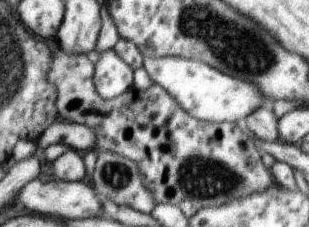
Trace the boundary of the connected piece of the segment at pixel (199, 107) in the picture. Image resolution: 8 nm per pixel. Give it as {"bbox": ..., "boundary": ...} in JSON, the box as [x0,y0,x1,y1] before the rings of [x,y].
{"bbox":[143,56,268,125],"boundary":[[[181,56],[146,58],[143,67],[154,84],[164,87],[180,106],[197,120],[243,125],[255,110],[268,104],[256,85],[224,74],[199,60]]]}

